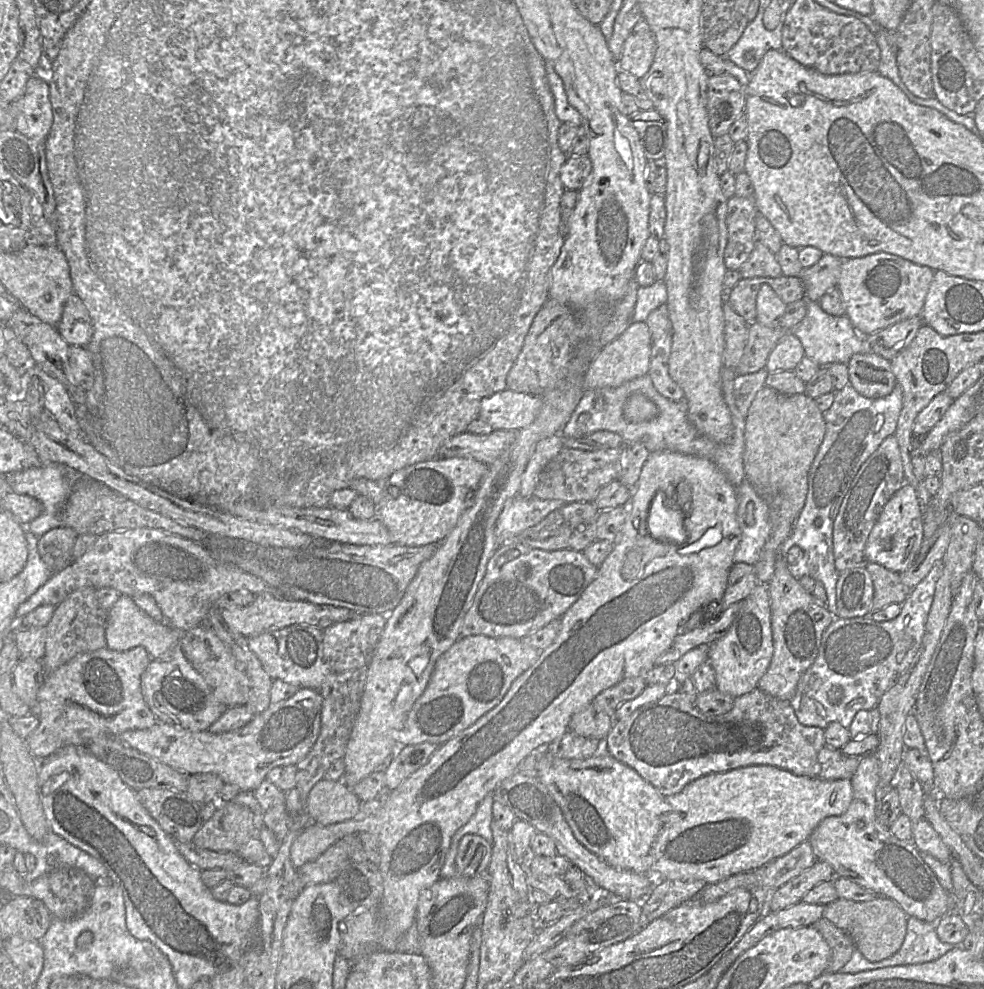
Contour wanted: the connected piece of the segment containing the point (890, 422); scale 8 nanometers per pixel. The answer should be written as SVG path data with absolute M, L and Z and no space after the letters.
M897 383L890 394L881 398L866 398L861 396L849 384L843 389L835 392L831 407L823 412L825 435L808 471L808 490L805 504L790 535L777 549L777 558L785 558L792 546L801 548L802 557L798 558L795 564L789 564L788 570L797 580L800 580L803 576L810 576L814 578L816 582L821 582L827 595L826 607L833 615L836 614L836 584L840 575L834 564L833 523L845 493L861 465L878 448L886 437L895 433L901 409L902 390Z

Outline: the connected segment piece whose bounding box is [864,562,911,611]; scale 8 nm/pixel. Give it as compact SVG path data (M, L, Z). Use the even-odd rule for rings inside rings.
M864 562L870 573L874 596L872 611L878 611L890 604L903 604L911 590L909 590L900 579L900 573L892 572L885 567L872 562Z

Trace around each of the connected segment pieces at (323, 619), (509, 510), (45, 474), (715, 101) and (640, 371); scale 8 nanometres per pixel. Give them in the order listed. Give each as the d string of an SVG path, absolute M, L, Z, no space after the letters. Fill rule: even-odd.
M270 593L255 595L254 601L247 606L221 611L221 617L228 629L246 638L295 624L310 625L325 630L335 623L345 622L359 615L343 607L316 605L308 601L285 599Z
M516 496L504 505L495 526L498 547L512 542L523 531L540 523L552 511L562 508L562 500L543 500L535 496Z
M46 463L40 467L31 467L19 472L6 474L6 480L9 484L11 492L14 492L17 494L29 495L37 499L42 505L43 510L40 513L40 515L36 517L35 519L33 519L32 521L30 521L29 523L27 523L25 530L30 531L34 535L40 537L45 532L51 529L61 527L60 513L63 509L65 502L67 501L70 494L72 493L76 483L81 481L82 478L89 479L87 477L84 477L75 469L70 468L66 465L57 464L57 463Z
M710 74L707 80L708 126L714 138L728 133L730 126L744 112L745 88L732 75Z
M630 321L625 330L602 347L584 374L585 390L615 388L648 373L651 357L651 333L646 322Z

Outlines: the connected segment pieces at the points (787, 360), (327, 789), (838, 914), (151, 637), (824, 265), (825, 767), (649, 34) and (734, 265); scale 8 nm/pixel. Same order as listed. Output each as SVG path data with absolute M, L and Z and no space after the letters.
M788 331L771 350L765 369L768 373L793 371L804 355L800 340Z
M321 779L309 792L305 813L311 822L331 825L357 817L361 801L341 780Z
M883 896L862 902L837 898L824 906L823 916L848 933L856 950L870 962L882 961L899 950L908 920L908 915L897 903Z
M121 595L107 613L106 647L112 651L124 652L142 646L148 651L151 658L163 659L167 658L173 648L180 644L181 632L173 629L165 622L160 623L153 620L129 596Z
M823 254L817 263L803 269L805 299L818 302L827 291L837 287L842 261L834 255Z
M825 746L818 753L820 772L818 776L824 780L851 779L861 757L849 757L840 749Z
M641 18L624 42L618 68L640 79L651 67L655 52L655 35L646 20Z
M732 196L727 200L727 244L724 249L724 264L727 269L738 270L748 259L756 238L758 210L752 197Z

